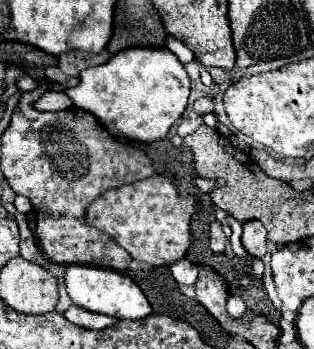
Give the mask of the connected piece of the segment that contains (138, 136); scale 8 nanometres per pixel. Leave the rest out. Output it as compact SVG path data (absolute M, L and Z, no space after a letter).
M132 47L112 55L104 65L80 73L80 85L66 89L74 107L90 111L118 141L152 143L162 139L182 117L190 97L190 77L166 47Z

